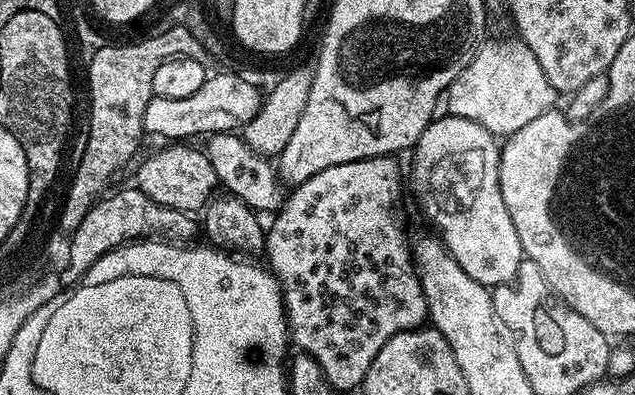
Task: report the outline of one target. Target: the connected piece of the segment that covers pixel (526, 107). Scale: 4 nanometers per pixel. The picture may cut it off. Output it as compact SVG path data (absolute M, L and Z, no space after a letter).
M518 39L488 41L479 47L468 68L453 80L450 85L450 115L456 118L473 120L474 123L481 124L487 131L499 138L508 138L513 132L520 131L521 128L535 120L537 116L545 114L559 98L559 93L547 80L535 54L530 52L527 45Z

